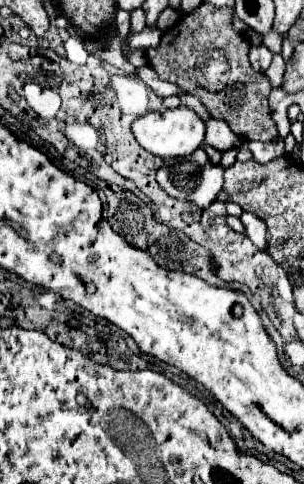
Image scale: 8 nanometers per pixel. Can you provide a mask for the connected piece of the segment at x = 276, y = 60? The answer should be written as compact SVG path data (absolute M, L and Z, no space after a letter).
M275 54L275 56L273 56L273 62L271 62L271 66L265 70L265 74L269 76L273 88L281 88L281 84L283 84L283 74L285 74L285 60L283 60L281 54Z

